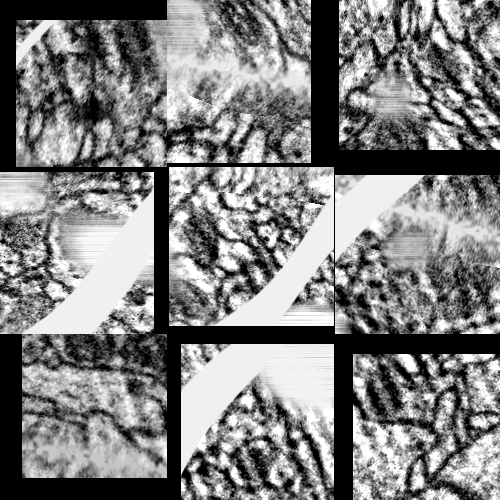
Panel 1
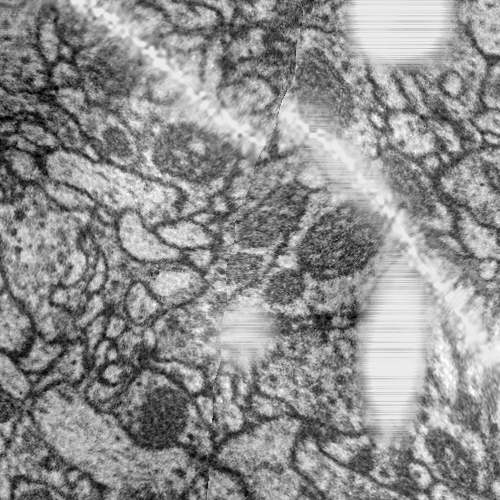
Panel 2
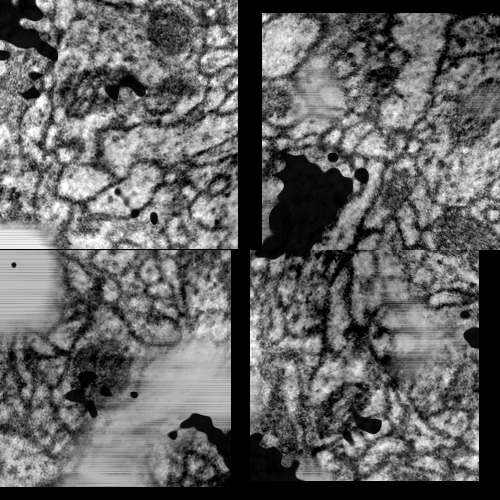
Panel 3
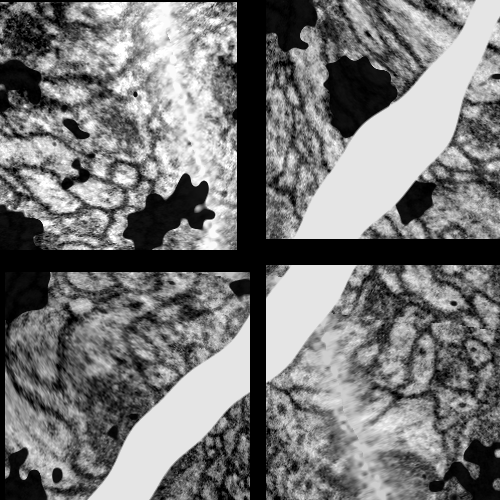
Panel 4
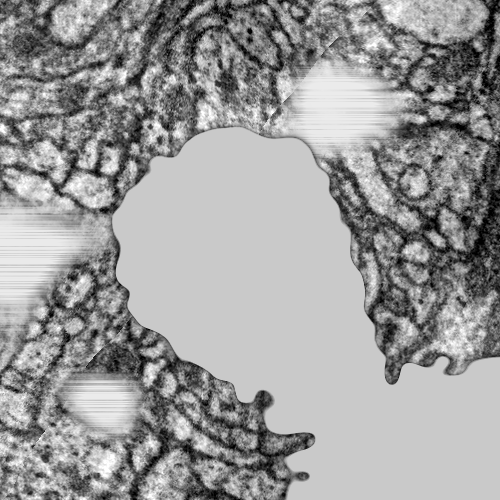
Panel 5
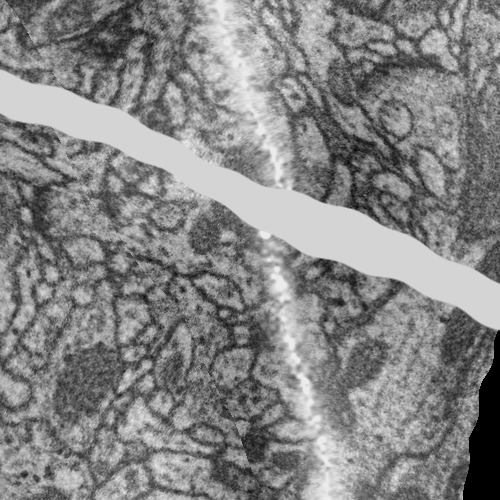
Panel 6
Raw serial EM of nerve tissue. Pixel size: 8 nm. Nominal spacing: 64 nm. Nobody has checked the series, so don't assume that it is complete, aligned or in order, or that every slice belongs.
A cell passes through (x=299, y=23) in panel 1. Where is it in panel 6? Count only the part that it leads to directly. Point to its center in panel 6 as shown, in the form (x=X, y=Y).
(x=430, y=95)

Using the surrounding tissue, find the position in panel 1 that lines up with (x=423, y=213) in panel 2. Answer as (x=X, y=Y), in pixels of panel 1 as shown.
(x=236, y=24)

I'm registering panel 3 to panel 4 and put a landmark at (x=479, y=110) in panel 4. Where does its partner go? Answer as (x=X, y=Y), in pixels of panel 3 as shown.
(x=285, y=82)

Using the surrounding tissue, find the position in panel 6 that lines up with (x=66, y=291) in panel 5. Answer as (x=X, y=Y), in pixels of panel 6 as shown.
(x=71, y=255)

